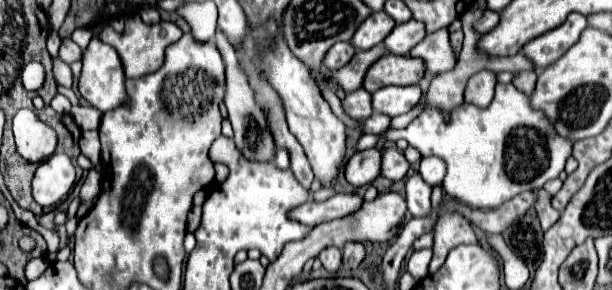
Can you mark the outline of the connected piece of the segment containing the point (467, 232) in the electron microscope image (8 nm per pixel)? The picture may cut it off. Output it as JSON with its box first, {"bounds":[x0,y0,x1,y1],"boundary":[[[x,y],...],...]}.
{"bounds":[430,212,478,272],"boundary":[[[444,212],[434,228],[434,244],[432,244],[432,264],[430,272],[440,270],[448,252],[460,244],[478,244],[478,238],[468,220],[464,220],[456,212]]]}

